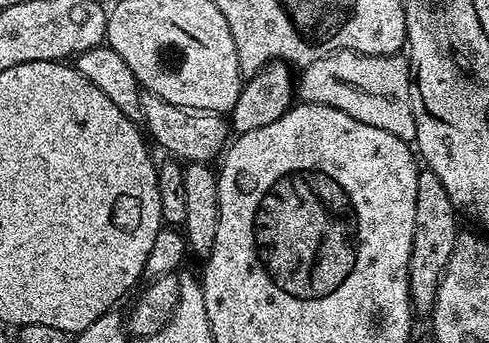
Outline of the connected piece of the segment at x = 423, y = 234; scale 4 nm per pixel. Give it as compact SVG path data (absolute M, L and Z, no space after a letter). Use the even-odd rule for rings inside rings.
M420 169L417 176L417 212L413 219L413 248L409 252L409 296L411 309L416 315L430 315L435 306L439 281L449 264L449 256L453 256L455 237L461 233L455 217L457 211L449 200L449 192L445 192L445 184L437 180L432 170Z

